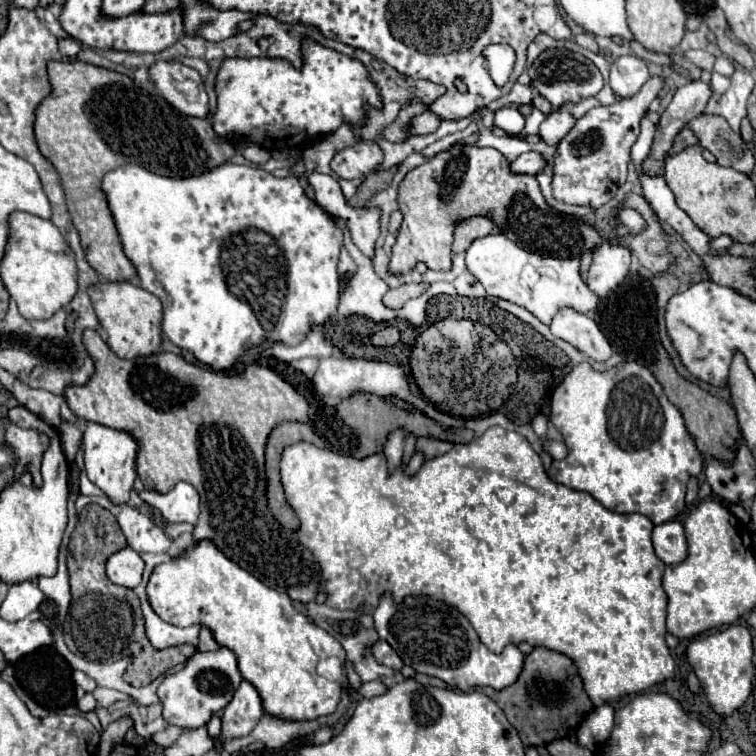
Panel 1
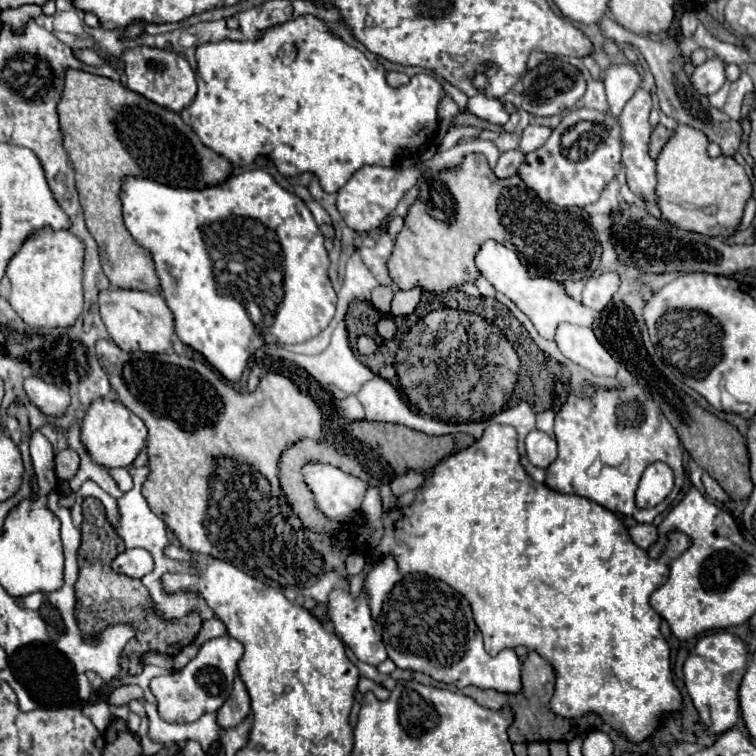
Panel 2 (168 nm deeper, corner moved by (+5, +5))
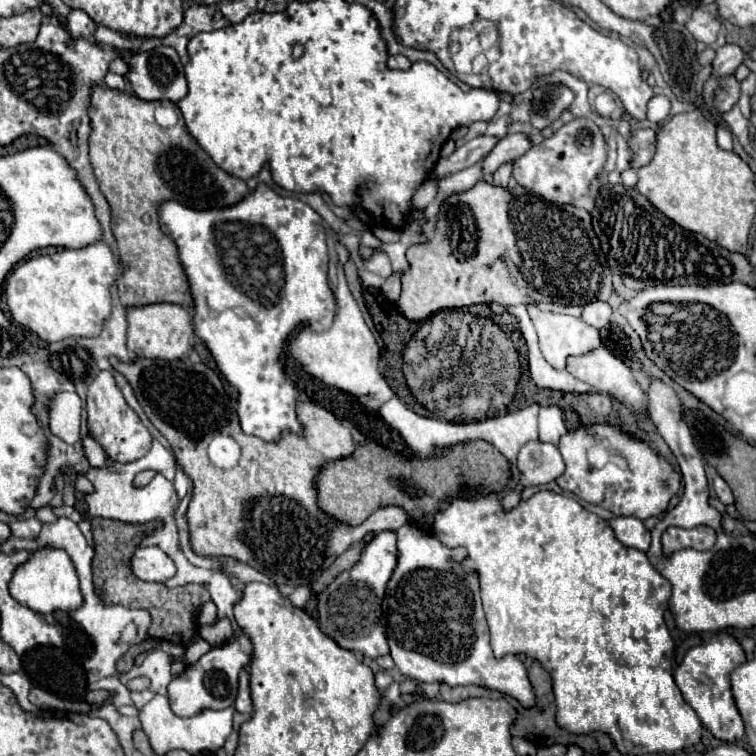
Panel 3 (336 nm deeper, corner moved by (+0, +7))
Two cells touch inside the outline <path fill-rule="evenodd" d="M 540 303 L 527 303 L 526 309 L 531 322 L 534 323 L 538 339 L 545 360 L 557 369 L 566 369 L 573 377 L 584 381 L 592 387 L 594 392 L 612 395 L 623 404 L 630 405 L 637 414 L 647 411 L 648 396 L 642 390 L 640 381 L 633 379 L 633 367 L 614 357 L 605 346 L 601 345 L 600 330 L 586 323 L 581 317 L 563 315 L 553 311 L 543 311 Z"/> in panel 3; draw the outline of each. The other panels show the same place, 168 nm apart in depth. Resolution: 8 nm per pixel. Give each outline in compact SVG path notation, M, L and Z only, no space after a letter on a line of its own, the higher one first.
M536 302L527 303L526 309L538 335L539 349L541 349L545 360L552 367L560 370L566 369L566 359L570 355L592 351L593 348L601 345L600 330L586 323L583 318L563 315L563 313L555 313L553 311L543 311L539 304Z
M597 346L592 351L582 354L570 355L566 359L566 370L573 375L573 377L584 381L592 387L594 392L602 392L612 395L614 399L618 399L623 404L630 405L637 414L639 411L647 411L648 396L642 390L640 381L633 379L633 367L628 366L624 361L614 357L605 346Z

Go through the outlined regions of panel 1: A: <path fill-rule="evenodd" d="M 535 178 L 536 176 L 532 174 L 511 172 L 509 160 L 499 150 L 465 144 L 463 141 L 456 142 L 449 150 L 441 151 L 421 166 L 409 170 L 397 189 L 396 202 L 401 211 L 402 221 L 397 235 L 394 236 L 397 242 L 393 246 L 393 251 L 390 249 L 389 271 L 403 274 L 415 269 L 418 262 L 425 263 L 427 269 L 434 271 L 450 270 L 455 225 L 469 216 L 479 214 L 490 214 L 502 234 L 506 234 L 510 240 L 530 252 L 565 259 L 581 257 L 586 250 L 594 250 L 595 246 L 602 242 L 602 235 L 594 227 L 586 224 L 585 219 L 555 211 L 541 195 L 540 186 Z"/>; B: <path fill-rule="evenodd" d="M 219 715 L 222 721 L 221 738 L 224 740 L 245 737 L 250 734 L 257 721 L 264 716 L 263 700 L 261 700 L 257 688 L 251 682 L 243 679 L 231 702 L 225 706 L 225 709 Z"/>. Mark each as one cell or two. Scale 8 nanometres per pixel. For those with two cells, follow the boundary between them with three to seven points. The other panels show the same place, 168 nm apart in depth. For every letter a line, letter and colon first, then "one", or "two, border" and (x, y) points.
A: one
B: one

